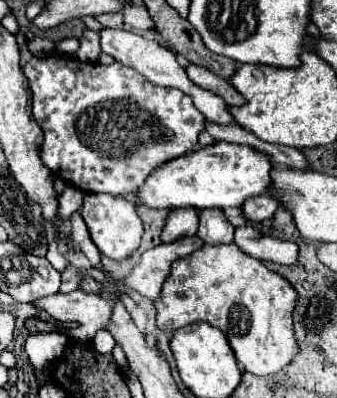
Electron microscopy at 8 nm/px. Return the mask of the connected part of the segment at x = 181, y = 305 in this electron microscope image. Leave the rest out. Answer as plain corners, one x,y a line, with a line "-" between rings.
235,243
231,245
203,245
193,251
189,257
179,259
171,267
161,297
155,301
157,307
157,327
177,331
189,323
207,321
213,327
219,327
227,339
243,371
265,377
281,371
297,353
295,331
293,331
293,309
297,303
295,289
281,275
269,271
261,261
245,255

